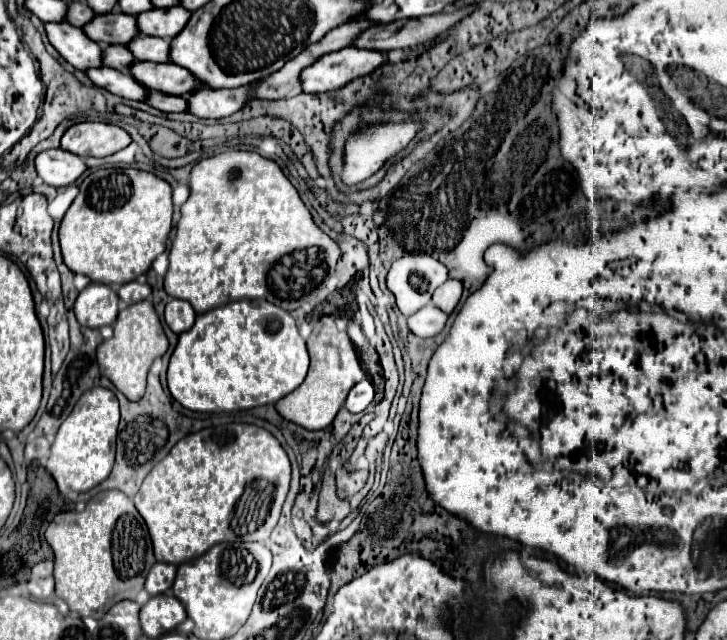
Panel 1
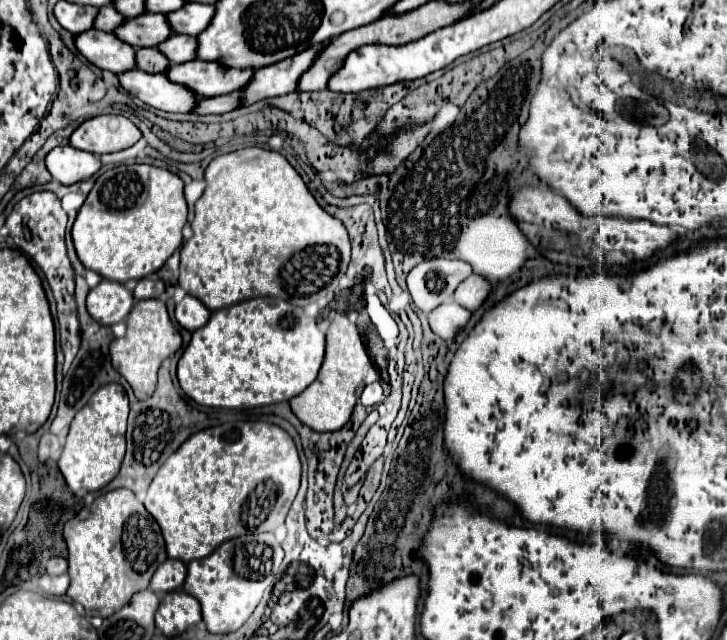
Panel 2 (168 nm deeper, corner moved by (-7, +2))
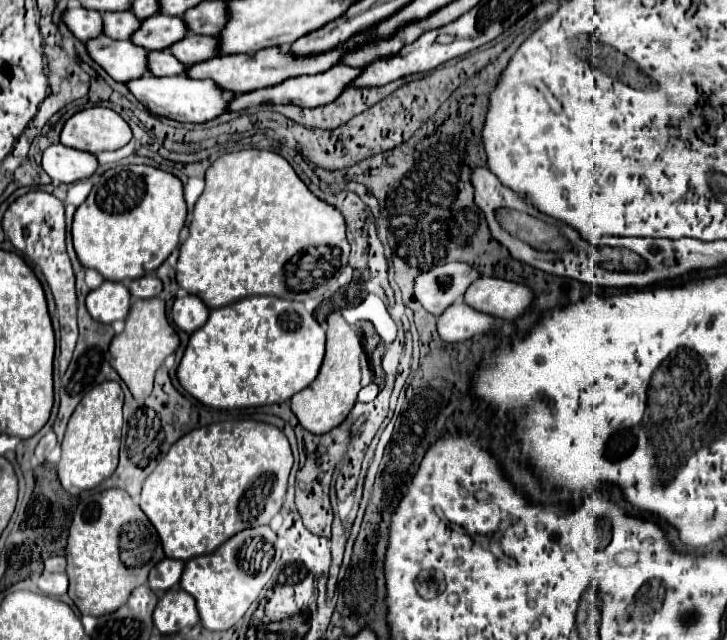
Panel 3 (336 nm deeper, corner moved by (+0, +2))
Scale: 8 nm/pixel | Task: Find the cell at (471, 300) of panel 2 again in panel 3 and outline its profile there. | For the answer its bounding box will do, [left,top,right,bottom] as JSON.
[464,276,534,320]

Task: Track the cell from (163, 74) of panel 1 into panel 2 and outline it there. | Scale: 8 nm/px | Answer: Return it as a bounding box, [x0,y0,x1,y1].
[165,60,253,98]

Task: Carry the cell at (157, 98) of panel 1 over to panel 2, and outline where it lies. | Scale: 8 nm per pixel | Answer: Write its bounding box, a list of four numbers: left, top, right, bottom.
[193,92,239,114]

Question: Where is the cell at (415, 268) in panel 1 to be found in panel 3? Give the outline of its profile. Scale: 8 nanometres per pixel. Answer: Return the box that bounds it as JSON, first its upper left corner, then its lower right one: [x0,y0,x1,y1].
[416,262,480,316]

